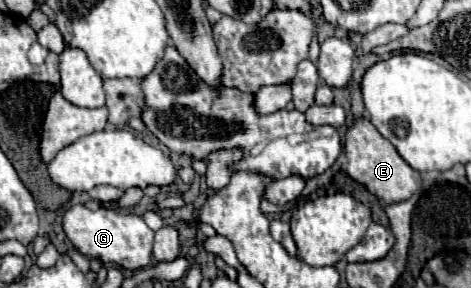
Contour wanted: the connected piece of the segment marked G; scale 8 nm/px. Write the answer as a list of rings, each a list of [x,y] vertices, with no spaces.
[[[74,205],[66,211],[62,225],[72,245],[88,259],[100,259],[106,265],[116,265],[128,271],[144,269],[152,263],[154,231],[136,213],[116,211],[110,207],[100,207],[98,211],[90,211],[86,205]]]

